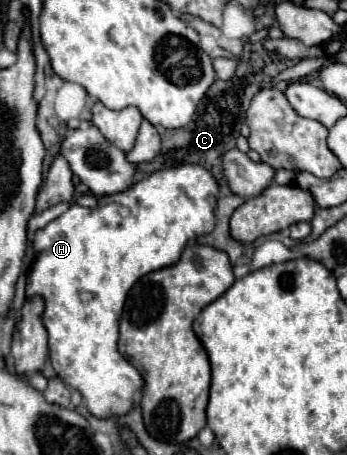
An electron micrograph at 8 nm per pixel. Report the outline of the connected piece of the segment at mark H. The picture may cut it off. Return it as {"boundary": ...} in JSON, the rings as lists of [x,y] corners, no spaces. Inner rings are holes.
{"boundary":[[[187,164],[187,166],[179,166],[179,168],[171,168],[171,170],[159,170],[155,174],[151,174],[153,178],[143,178],[141,182],[133,184],[129,190],[125,192],[119,192],[115,196],[105,196],[99,200],[99,206],[97,208],[85,208],[79,204],[72,204],[69,209],[61,216],[57,217],[45,228],[41,228],[35,238],[33,238],[33,248],[35,248],[35,260],[31,264],[31,270],[27,274],[27,296],[33,296],[33,294],[41,294],[43,300],[45,300],[45,312],[43,312],[43,324],[49,332],[49,358],[51,358],[51,364],[55,368],[55,372],[61,376],[61,380],[67,384],[67,386],[73,386],[75,390],[79,390],[83,394],[83,404],[87,406],[87,410],[95,416],[95,418],[109,418],[109,416],[125,416],[129,410],[133,410],[135,406],[135,394],[141,392],[141,386],[145,384],[139,370],[119,354],[117,350],[117,340],[119,340],[119,318],[121,318],[121,310],[123,310],[123,304],[125,304],[125,298],[131,290],[131,286],[145,274],[153,272],[153,270],[159,270],[159,268],[165,268],[165,266],[171,266],[173,262],[177,262],[177,258],[181,256],[181,250],[185,248],[185,244],[195,238],[195,236],[201,236],[201,234],[209,234],[209,230],[213,230],[215,226],[215,204],[217,204],[217,192],[219,192],[219,186],[215,182],[215,178],[203,168],[203,166],[197,166],[197,164]]]}

